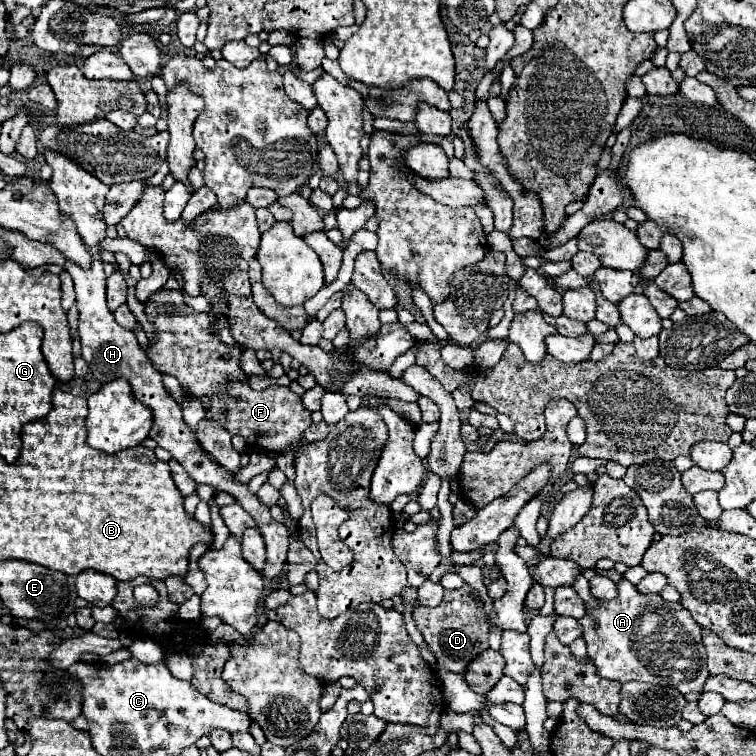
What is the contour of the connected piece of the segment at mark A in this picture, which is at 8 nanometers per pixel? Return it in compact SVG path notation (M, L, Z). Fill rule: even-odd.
M621 578L619 596L613 600L601 602L599 612L587 610L587 616L579 620L583 626L583 638L587 640L587 654L597 666L597 674L609 680L637 680L659 686L671 686L681 694L703 692L703 684L709 678L707 670L707 652L701 642L701 626L689 616L689 610L681 602L667 602L659 594L641 594L629 580ZM587 618L593 620L593 626L587 624Z

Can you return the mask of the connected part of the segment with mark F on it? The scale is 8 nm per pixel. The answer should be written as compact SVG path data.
M161 288L155 294L151 294L145 302L145 316L153 324L153 332L155 332L155 340L151 340L149 346L145 348L145 354L151 360L151 364L161 374L169 374L177 378L179 384L187 388L189 394L203 404L205 418L217 420L231 436L241 436L249 448L261 448L265 452L279 454L289 446L299 444L305 430L311 426L311 410L307 410L301 398L295 398L295 392L291 392L289 388L271 384L265 390L253 390L249 386L249 376L239 366L241 350L237 346L227 346L221 340L217 340L217 336L211 334L213 316L193 310L183 302L183 298L185 298L183 290Z

